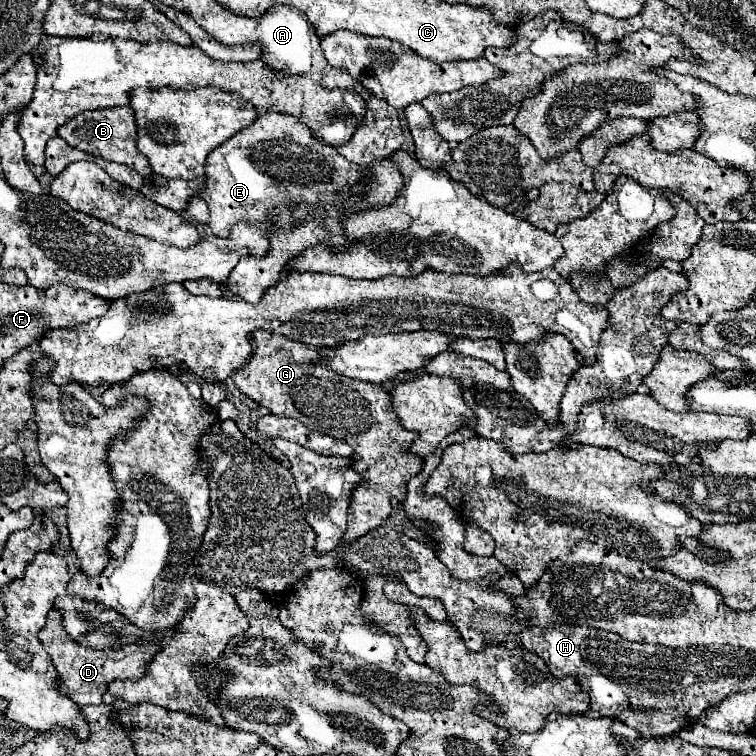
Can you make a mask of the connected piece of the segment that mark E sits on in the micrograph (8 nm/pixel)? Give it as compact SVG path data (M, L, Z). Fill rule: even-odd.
M283 113L259 115L253 125L209 153L205 167L207 189L201 197L211 211L211 231L217 237L229 237L231 227L237 223L269 225L269 253L265 253L265 257L243 257L243 263L237 263L225 287L233 295L255 305L267 289L289 273L289 261L299 257L305 249L327 245L333 253L345 251L349 237L343 229L343 209L355 207L363 211L371 207L387 207L403 187L403 175L391 159L371 163L371 183L367 183L367 173L367 167L351 165L351 161L341 157L335 147L315 141L315 135L305 125ZM359 181L367 183L363 199L353 195L353 187ZM299 205L307 205L315 211L329 205L329 209L295 225L293 209Z

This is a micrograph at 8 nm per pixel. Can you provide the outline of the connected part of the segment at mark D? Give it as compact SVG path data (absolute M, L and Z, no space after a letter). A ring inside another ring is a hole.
M57 607L51 609L51 613L47 615L47 623L45 627L39 631L39 641L43 643L43 649L49 651L53 665L57 669L57 673L61 675L61 691L71 697L79 707L85 705L99 705L103 693L107 691L107 685L115 679L139 679L147 675L149 663L155 657L155 653L159 653L159 643L147 643L147 645L127 645L121 649L91 649L91 647L83 647L77 641L73 641L67 631L63 629L63 621L61 621L61 613Z

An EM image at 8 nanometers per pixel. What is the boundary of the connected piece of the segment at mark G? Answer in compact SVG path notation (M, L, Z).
M255 331L253 339L255 339L257 347L255 347L251 361L243 369L239 369L231 375L235 387L241 393L245 393L247 397L251 397L253 401L267 407L273 415L295 417L305 425L317 423L317 431L323 431L335 439L345 439L355 449L353 467L359 469L359 473L367 481L363 481L353 491L353 499L351 499L351 507L349 507L349 527L347 527L343 541L351 543L353 539L369 533L371 529L377 529L381 523L385 523L391 517L389 499L395 497L399 503L405 503L407 483L411 477L419 475L419 471L423 467L423 459L417 455L413 457L409 451L409 447L417 438L417 434L408 431L401 425L399 417L395 415L395 411L391 407L391 395L385 389L379 389L379 385L373 385L373 383L343 377L343 375L319 365L319 361L321 361L321 349L319 347L303 345L301 341L287 339L283 335L275 335L275 333L267 333L267 331Z

